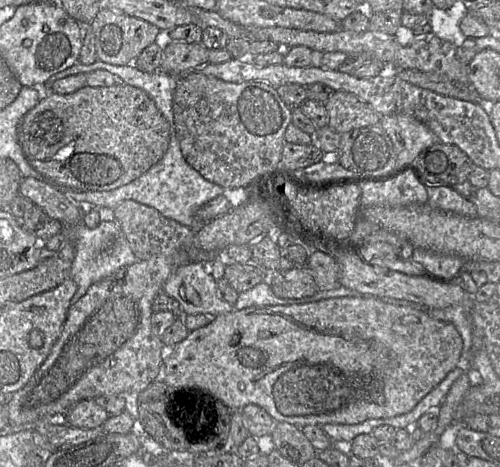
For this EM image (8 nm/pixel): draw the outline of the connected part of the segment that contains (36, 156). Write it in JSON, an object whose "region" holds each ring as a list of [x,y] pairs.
{"region":[[[118,81],[109,87],[90,87],[86,85],[73,93],[65,95],[52,92],[44,93],[38,104],[28,111],[20,121],[18,140],[30,166],[52,185],[80,191],[109,191],[134,181],[163,157],[169,147],[171,128],[172,125],[163,117],[155,102],[145,91]]]}

